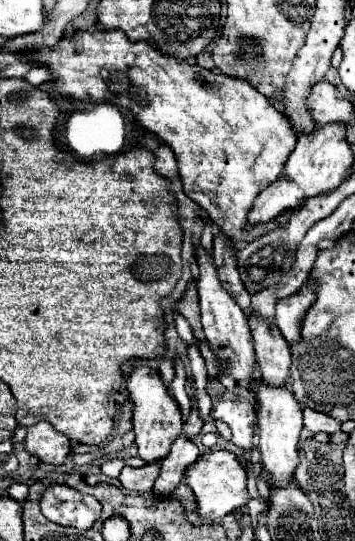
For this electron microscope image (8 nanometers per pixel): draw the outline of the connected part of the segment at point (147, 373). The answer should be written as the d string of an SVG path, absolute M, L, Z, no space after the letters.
M137 366L131 370L127 380L127 392L129 400L133 400L133 432L135 432L135 444L139 448L139 456L145 462L161 460L169 454L171 444L181 434L181 410L175 398L167 392L159 370L153 370L149 366Z

